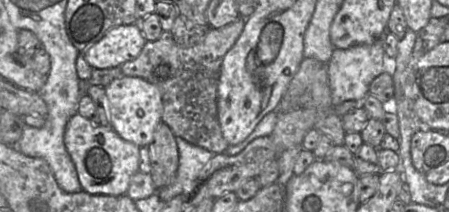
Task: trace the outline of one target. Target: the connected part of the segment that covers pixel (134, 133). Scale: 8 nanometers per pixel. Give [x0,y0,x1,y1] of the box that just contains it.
[104,76,163,148]

